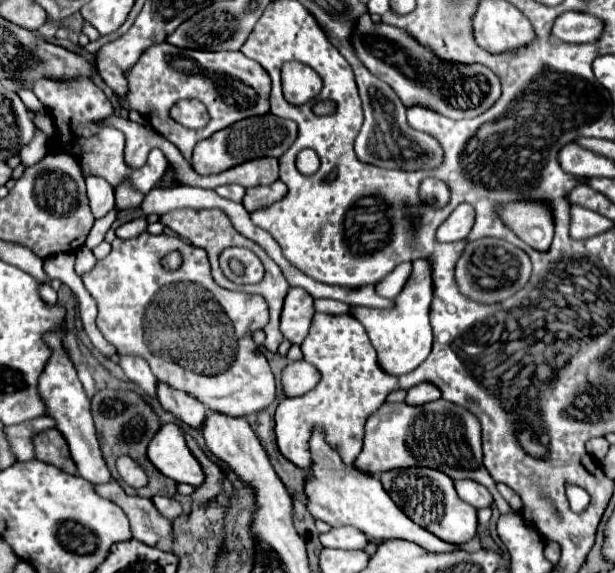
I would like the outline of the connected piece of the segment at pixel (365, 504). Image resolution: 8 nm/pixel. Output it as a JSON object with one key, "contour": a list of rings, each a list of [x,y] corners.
{"contour":[[[315,430],[309,444],[311,444],[311,454],[313,454],[313,468],[311,468],[313,478],[305,484],[305,494],[309,500],[307,510],[315,518],[327,522],[329,526],[355,526],[357,530],[365,532],[371,540],[393,540],[393,538],[409,540],[429,552],[443,554],[443,552],[453,552],[461,548],[461,546],[455,546],[437,538],[435,534],[427,532],[425,528],[409,520],[395,506],[395,502],[385,494],[379,478],[365,478],[365,474],[357,474],[353,466],[345,468],[337,452],[329,448],[329,444],[325,442],[319,430]]]}

